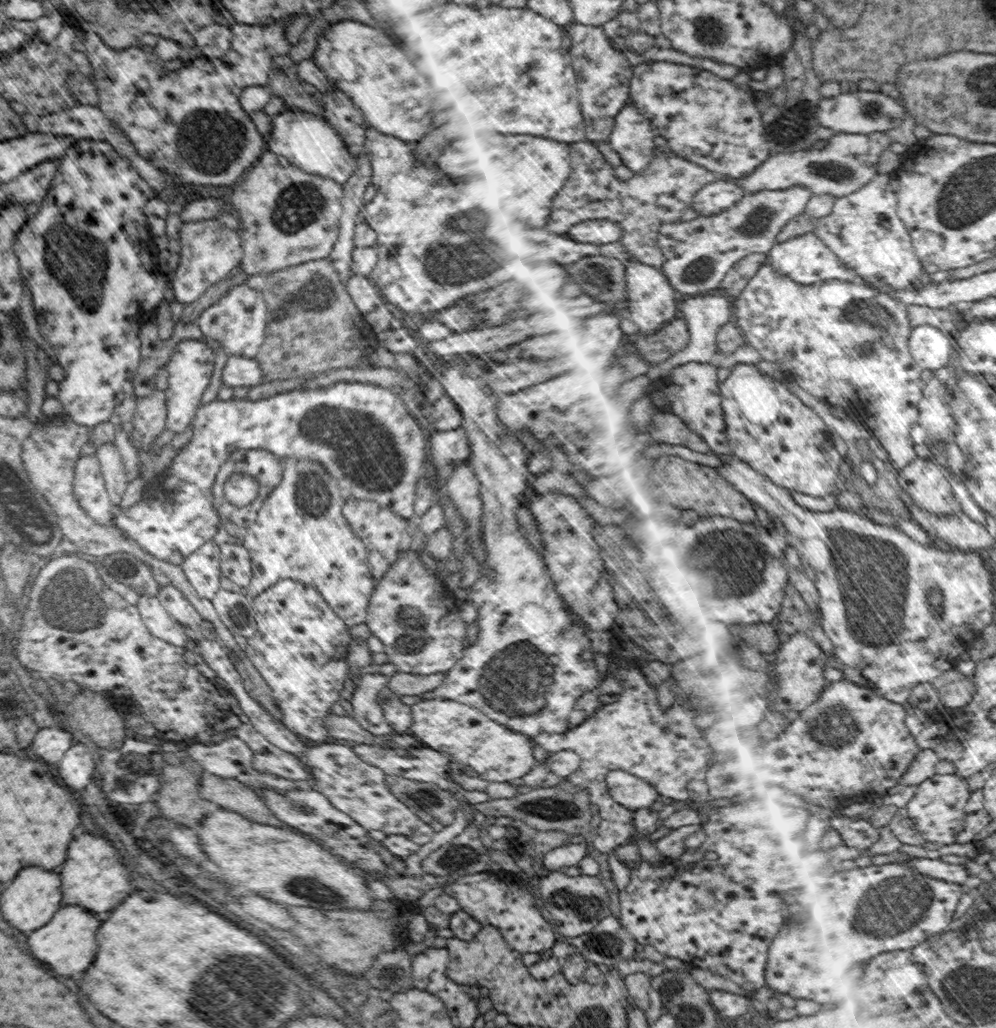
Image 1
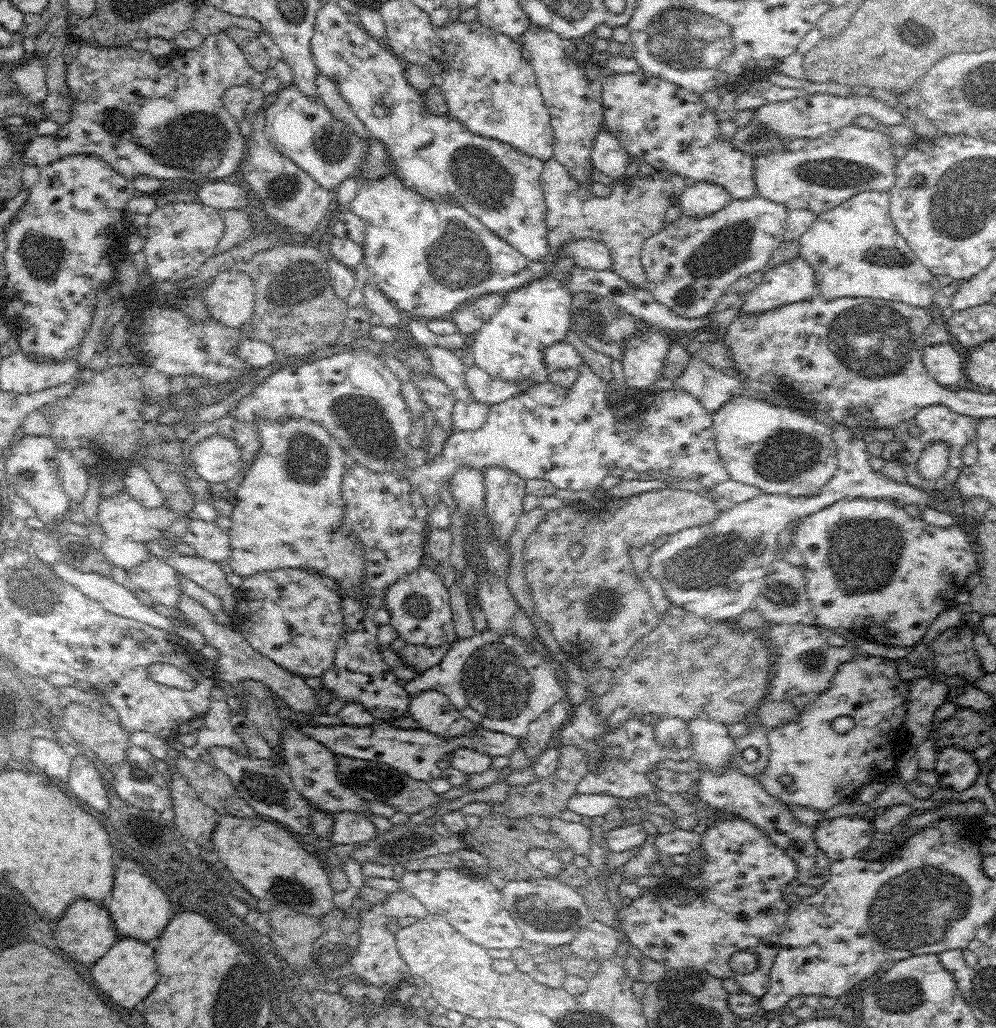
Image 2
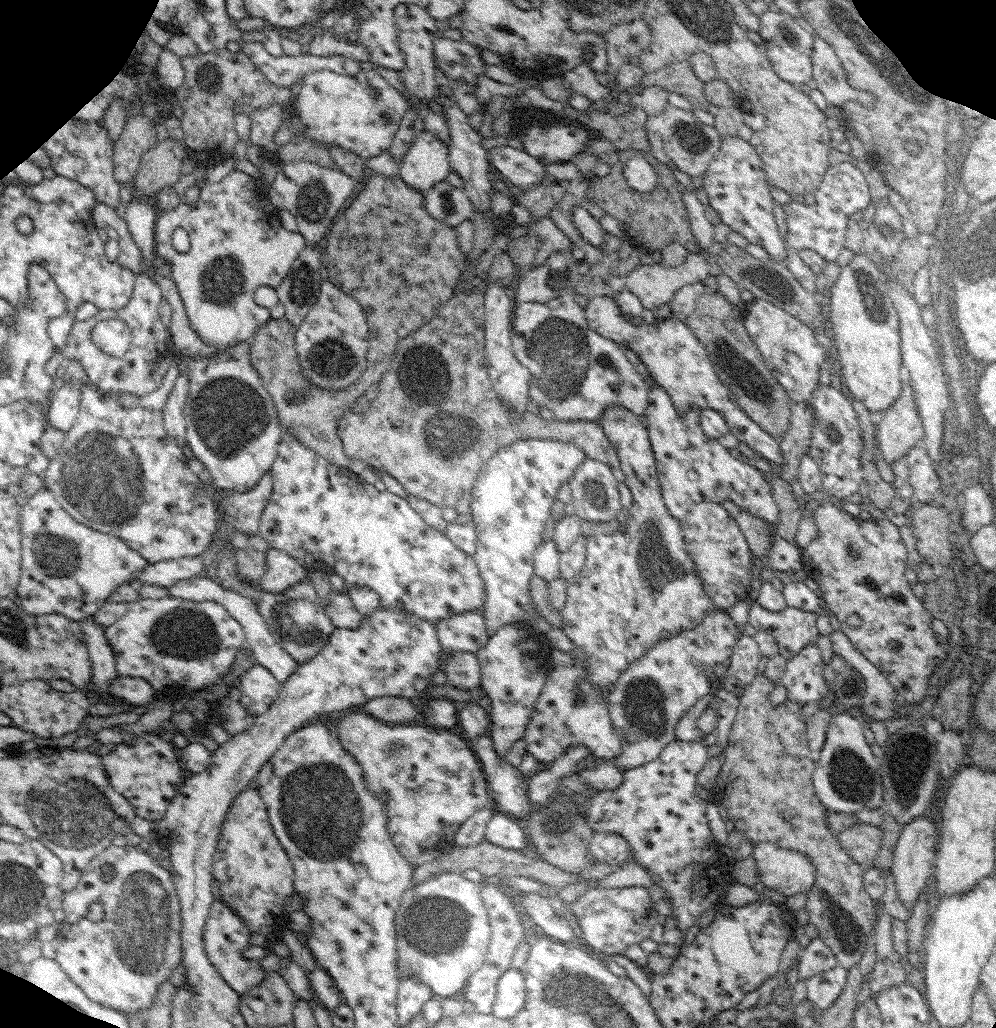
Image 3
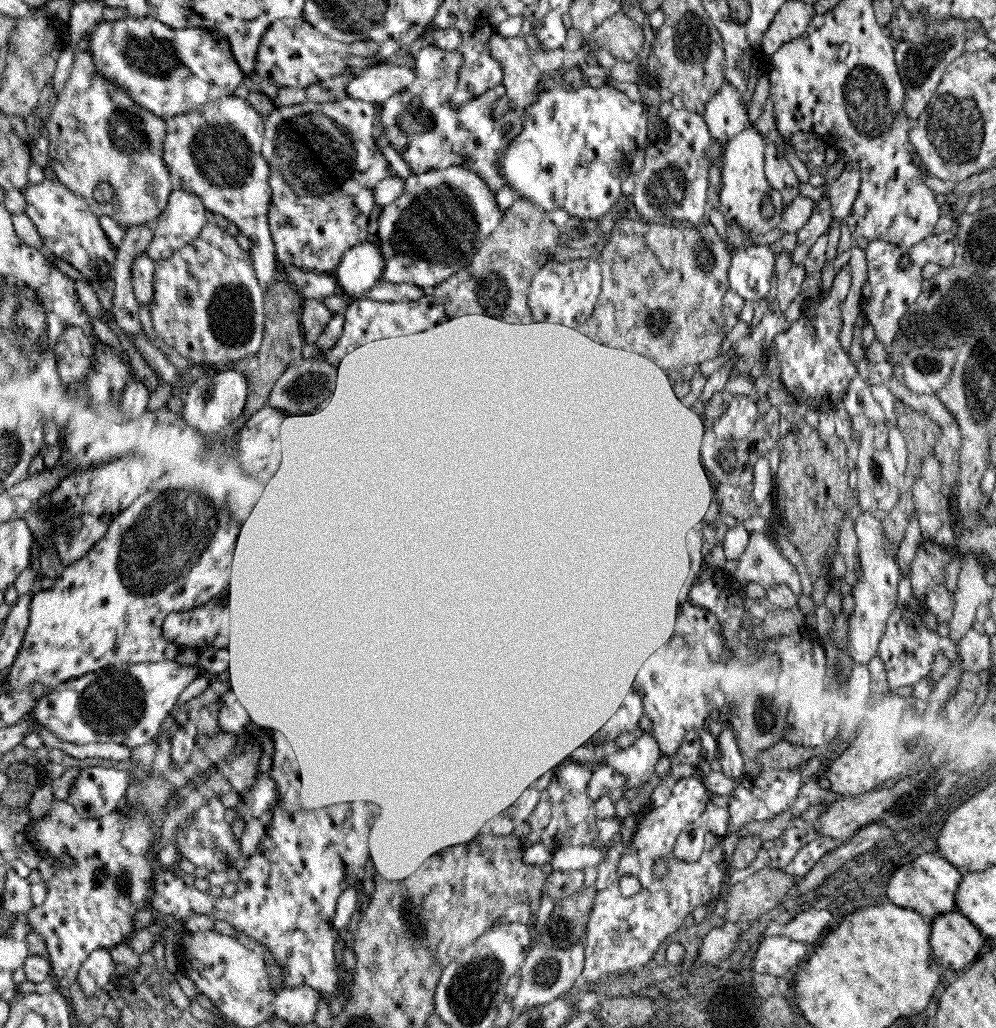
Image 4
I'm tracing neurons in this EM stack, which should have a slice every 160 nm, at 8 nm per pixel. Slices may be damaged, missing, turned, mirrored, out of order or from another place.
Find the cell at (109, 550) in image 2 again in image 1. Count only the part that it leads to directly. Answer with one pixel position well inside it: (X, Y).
(365, 437)

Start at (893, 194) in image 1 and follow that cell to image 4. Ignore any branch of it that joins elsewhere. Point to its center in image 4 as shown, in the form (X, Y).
(215, 154)

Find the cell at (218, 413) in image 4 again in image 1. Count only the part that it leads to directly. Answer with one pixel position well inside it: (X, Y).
(603, 232)

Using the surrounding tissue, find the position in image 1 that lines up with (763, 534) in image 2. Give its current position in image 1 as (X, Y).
(781, 538)

